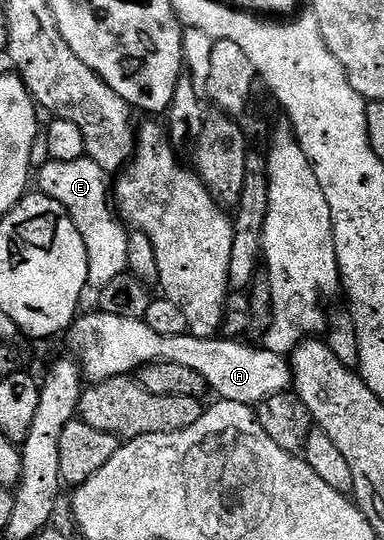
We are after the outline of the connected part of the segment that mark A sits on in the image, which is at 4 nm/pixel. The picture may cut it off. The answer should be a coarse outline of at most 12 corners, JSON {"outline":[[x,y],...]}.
{"outline":[[82,313],[67,331],[90,383],[183,364],[222,402],[292,387],[290,359],[241,340],[159,336]]}

